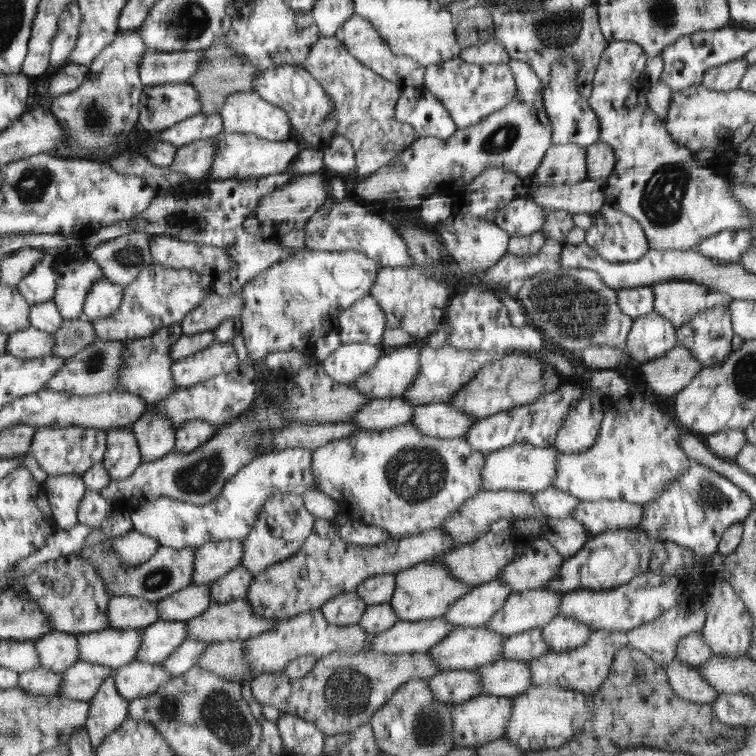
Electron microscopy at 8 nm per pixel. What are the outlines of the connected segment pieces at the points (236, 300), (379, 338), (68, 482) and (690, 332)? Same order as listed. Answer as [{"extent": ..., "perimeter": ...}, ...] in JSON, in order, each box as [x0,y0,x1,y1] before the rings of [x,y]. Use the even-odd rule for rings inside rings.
[{"extent":[181,290,245,335],"perimeter":[[[211,290],[207,298],[181,320],[182,334],[193,335],[212,331],[224,320],[234,318],[239,323],[240,314],[244,311],[245,301],[242,292],[221,298]]]},{"extent":[337,294,386,345],"perimeter":[[[371,294],[340,313],[337,325],[342,345],[382,344],[386,328],[386,316]]]},{"extent":[43,474,87,530],"perimeter":[[[75,474],[48,476],[43,486],[58,529],[69,530],[79,525],[79,503],[87,493],[83,478]]]},{"extent":[676,304,735,367],"perimeter":[[[720,304],[698,313],[676,329],[678,344],[687,348],[703,367],[723,362],[731,354],[735,335],[729,304]]]}]

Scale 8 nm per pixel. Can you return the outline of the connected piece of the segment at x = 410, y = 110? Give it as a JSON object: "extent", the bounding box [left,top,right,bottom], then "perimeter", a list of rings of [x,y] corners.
{"extent":[395,87,457,139],"perimeter":[[[423,87],[402,90],[395,109],[396,119],[414,125],[421,137],[448,139],[457,126],[442,102]]]}

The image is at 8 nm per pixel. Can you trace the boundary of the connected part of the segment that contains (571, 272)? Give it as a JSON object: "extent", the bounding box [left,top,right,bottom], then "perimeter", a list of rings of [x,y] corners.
{"extent":[515,268,634,351],"perimeter":[[[556,268],[527,277],[516,290],[515,300],[526,311],[530,325],[545,330],[547,336],[570,351],[590,345],[627,346],[634,319],[618,306],[618,292],[612,290],[594,270]]]}

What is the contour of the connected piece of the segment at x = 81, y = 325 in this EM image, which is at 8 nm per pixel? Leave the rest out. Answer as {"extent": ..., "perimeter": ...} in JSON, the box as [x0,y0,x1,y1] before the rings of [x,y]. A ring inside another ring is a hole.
{"extent":[52,318,96,360],"perimeter":[[[86,318],[64,319],[60,330],[54,333],[56,346],[52,349],[52,355],[65,360],[74,357],[80,350],[96,340],[95,327]]]}

